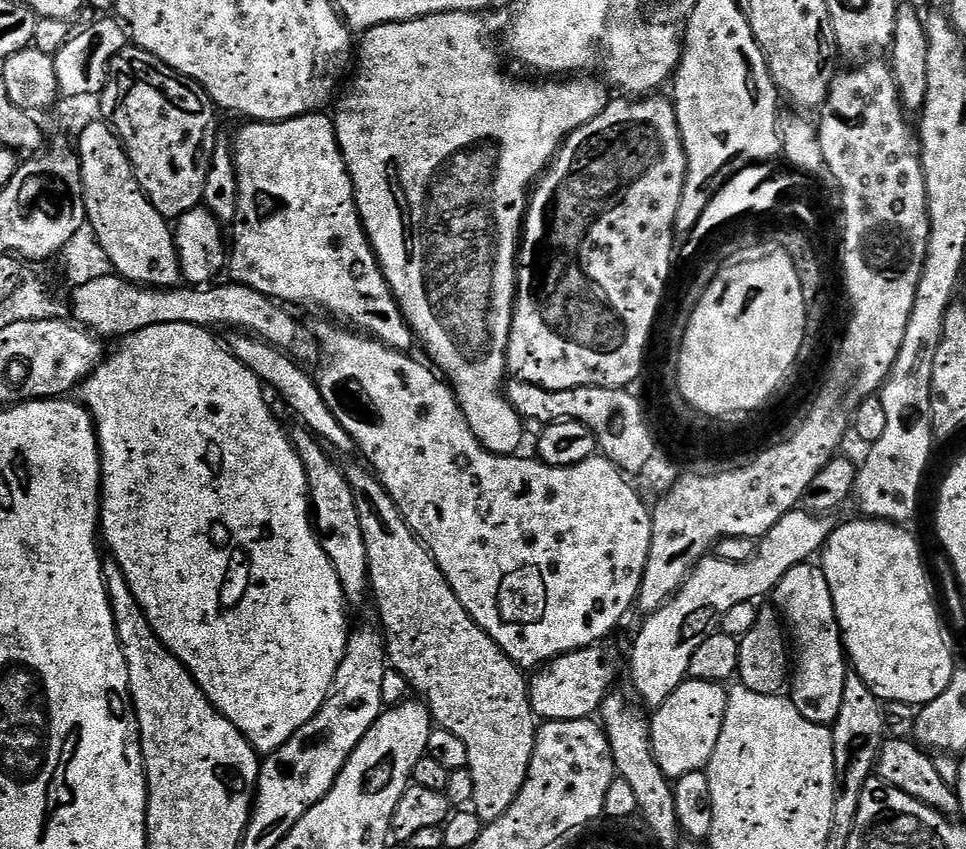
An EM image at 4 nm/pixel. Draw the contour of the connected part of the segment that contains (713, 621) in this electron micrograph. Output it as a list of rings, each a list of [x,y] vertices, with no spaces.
[[[793,510],[784,515],[765,536],[759,537],[756,554],[748,561],[739,564],[720,560],[713,554],[700,560],[692,573],[684,579],[684,585],[672,595],[672,599],[645,619],[648,621],[641,626],[640,633],[632,644],[632,688],[640,695],[639,703],[648,710],[660,708],[662,702],[666,702],[666,698],[670,698],[670,694],[674,694],[674,690],[678,690],[678,686],[689,679],[690,658],[694,650],[698,650],[698,646],[702,646],[702,642],[706,642],[706,638],[719,629],[720,617],[726,614],[726,610],[738,606],[738,602],[756,602],[759,601],[759,596],[764,596],[767,592],[768,595],[775,593],[778,582],[782,582],[782,574],[786,574],[786,570],[794,570],[794,566],[809,563],[813,559],[812,555],[815,552],[817,555],[823,549],[833,527],[831,515],[815,516],[813,512]]]

